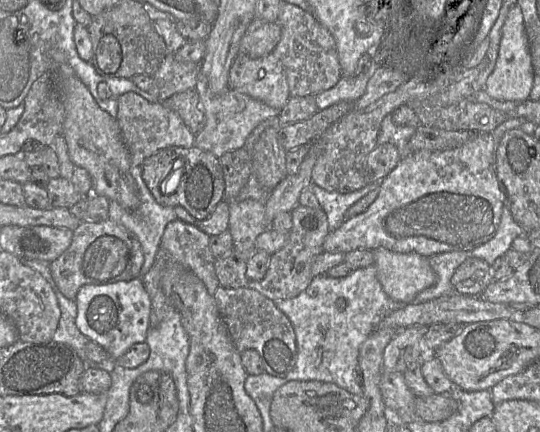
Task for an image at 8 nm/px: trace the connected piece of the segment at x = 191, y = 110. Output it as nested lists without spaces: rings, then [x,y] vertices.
[[[195,89],[176,93],[162,101],[162,104],[176,112],[194,135],[204,128],[206,118]]]

